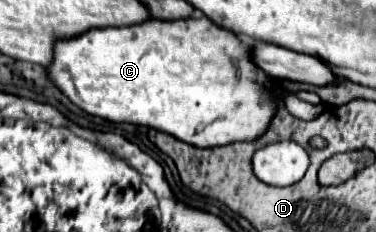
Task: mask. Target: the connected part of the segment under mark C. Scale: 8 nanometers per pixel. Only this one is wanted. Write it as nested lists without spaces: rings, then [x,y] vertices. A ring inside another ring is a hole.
[[[207,17],[157,21],[147,19],[137,25],[89,29],[77,37],[57,39],[53,59],[47,65],[53,85],[79,109],[113,123],[137,123],[167,131],[195,147],[219,147],[233,141],[251,141],[265,133],[275,113],[271,77],[249,59],[249,47],[231,31],[217,27]],[[239,53],[238,61],[233,55]]]

